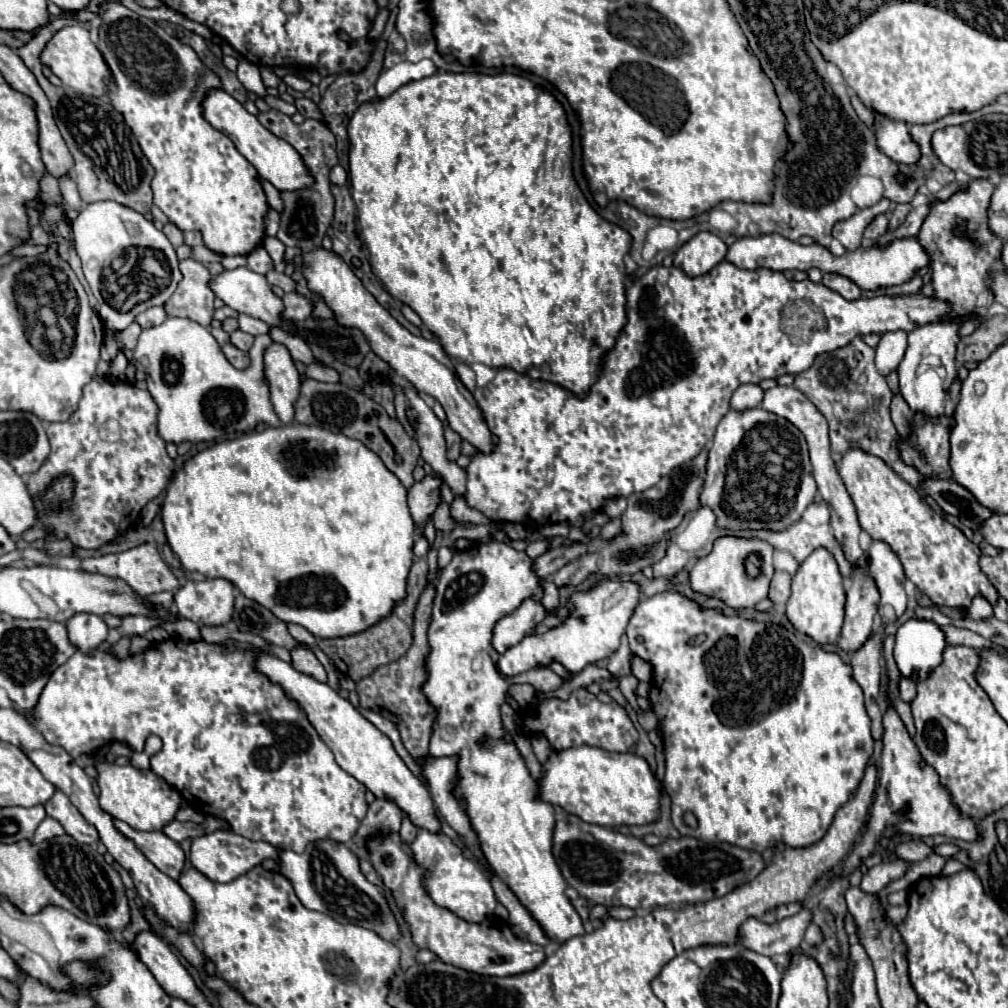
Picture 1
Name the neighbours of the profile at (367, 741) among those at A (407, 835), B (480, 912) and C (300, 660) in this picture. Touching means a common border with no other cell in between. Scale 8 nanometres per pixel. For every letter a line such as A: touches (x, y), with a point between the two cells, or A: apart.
A: touches (412, 821)
B: touches (429, 829)
C: touches (307, 674)

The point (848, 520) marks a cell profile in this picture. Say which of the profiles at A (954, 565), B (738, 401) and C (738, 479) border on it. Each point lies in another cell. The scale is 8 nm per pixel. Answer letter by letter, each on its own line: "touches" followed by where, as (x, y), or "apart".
A: touches (849, 495)
B: touches (762, 398)
C: touches (805, 441)

